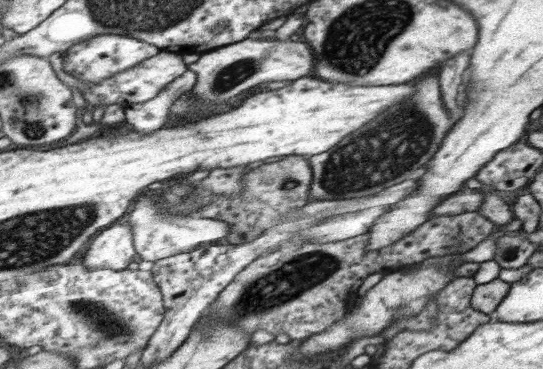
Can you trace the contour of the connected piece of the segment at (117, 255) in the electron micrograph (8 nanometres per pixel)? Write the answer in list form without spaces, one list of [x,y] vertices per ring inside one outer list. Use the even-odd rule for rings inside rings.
[[[117,223],[100,230],[88,249],[84,250],[80,265],[88,271],[94,269],[121,270],[136,259],[132,241],[132,227],[128,223]]]

